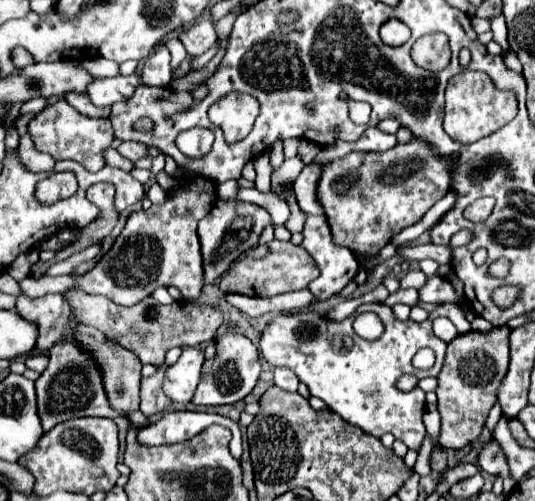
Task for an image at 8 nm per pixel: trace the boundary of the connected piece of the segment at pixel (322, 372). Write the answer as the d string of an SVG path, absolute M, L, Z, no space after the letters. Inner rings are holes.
M365 303L359 305L357 311L343 321L333 321L319 315L317 311L279 315L265 325L259 339L259 351L273 367L291 369L299 377L299 381L309 387L313 397L323 399L327 407L341 415L347 423L359 425L365 433L371 433L375 437L381 437L383 433L393 433L395 439L401 439L409 449L419 449L425 437L425 391L415 387L413 391L403 393L397 389L397 379L413 373L419 373L417 379L439 375L444 364L447 343L433 333L431 323L437 317L451 319L461 333L471 331L471 323L467 321L463 309L453 303L437 305L429 319L425 319L423 323L415 323L411 319L407 319L405 323L397 321L391 307L381 303ZM363 311L377 313L385 325L385 333L377 341L361 339L351 327L355 317ZM423 347L433 347L437 363L428 371L415 371L411 359Z

